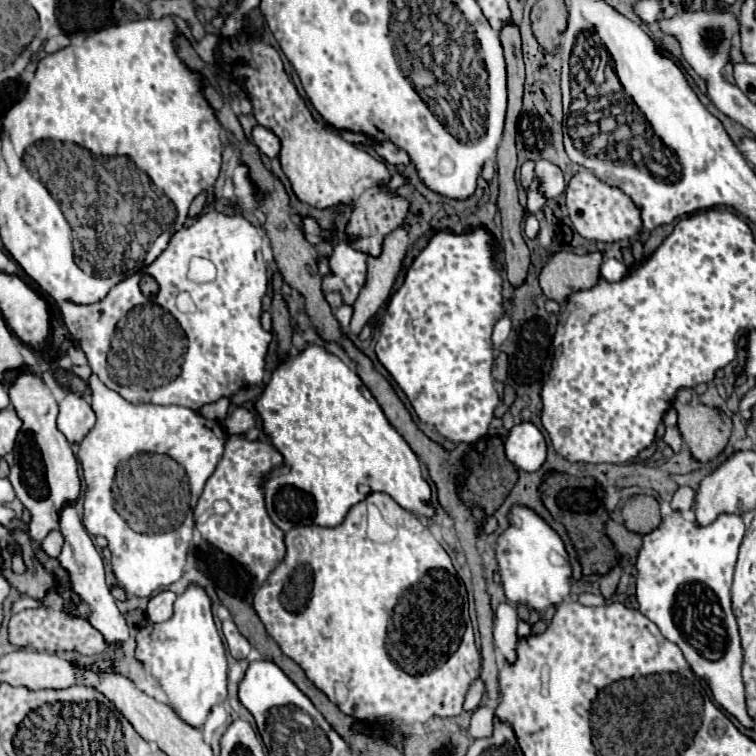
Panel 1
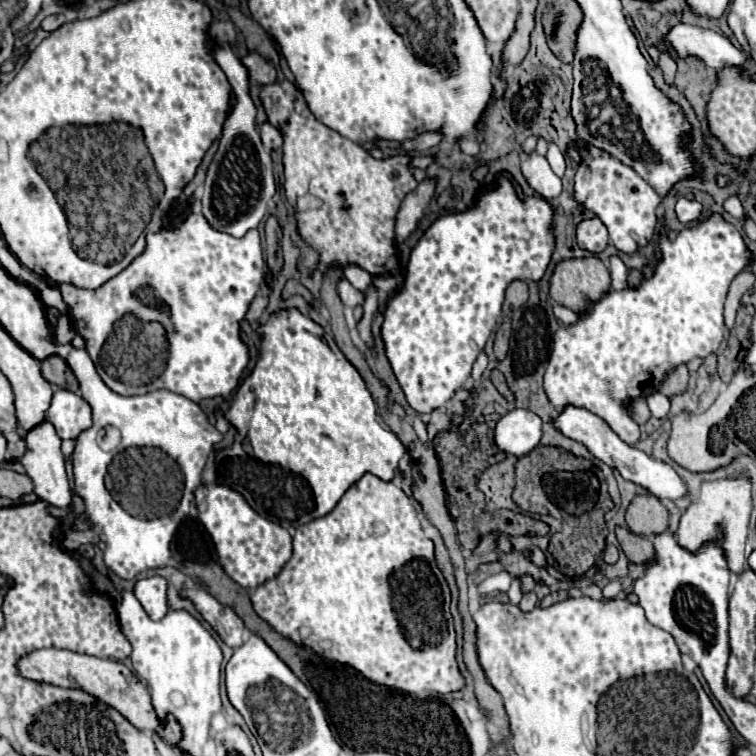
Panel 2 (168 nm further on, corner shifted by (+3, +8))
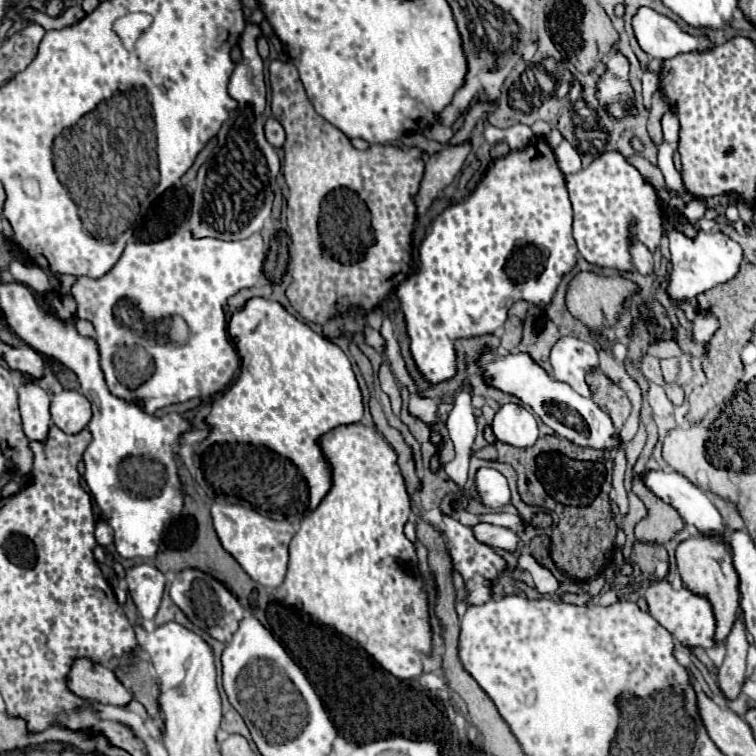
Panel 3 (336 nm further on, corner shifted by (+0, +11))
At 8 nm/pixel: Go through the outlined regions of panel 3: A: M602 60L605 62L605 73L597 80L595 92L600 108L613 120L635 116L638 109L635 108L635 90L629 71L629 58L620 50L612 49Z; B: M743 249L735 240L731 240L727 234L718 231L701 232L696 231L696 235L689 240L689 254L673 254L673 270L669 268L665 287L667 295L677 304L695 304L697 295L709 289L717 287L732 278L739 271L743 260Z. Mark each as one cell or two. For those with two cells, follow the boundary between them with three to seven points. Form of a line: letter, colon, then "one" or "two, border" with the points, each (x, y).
A: one
B: one

